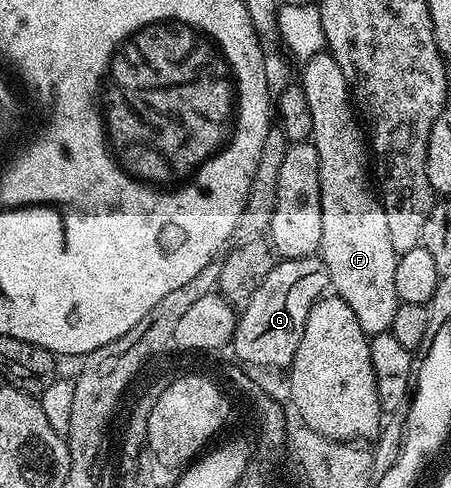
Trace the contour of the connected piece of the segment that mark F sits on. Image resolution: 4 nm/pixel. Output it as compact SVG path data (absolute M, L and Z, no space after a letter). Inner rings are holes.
M325 50L314 54L309 60L303 61L302 68L304 73L298 77L298 83L306 94L306 102L310 102L310 122L312 123L310 142L318 150L320 167L322 242L318 255L324 261L328 271L331 291L341 296L346 306L350 306L350 310L354 310L354 318L358 318L358 326L362 326L362 330L367 332L369 337L377 336L380 332L391 329L394 310L401 302L394 290L394 266L398 254L390 243L386 210L378 199L378 192L370 175L370 148L366 143L366 132L354 111L346 74L342 74L342 66L334 62L331 52Z

